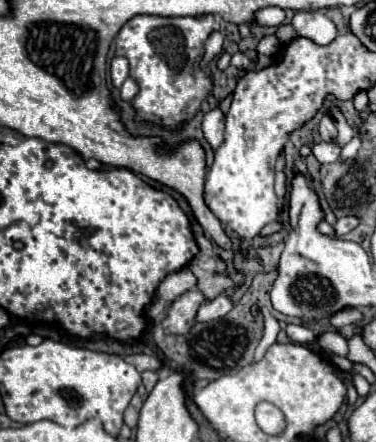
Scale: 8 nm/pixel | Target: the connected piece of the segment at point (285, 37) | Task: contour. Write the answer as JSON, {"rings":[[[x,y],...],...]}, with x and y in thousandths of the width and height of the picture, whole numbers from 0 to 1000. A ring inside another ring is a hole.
{"rings":[[[753,54],[753,59],[737,68],[737,86],[742,86],[742,95],[758,104],[758,100],[769,100],[774,90],[795,86],[795,77],[785,72],[785,63],[779,63],[774,54]]]}

